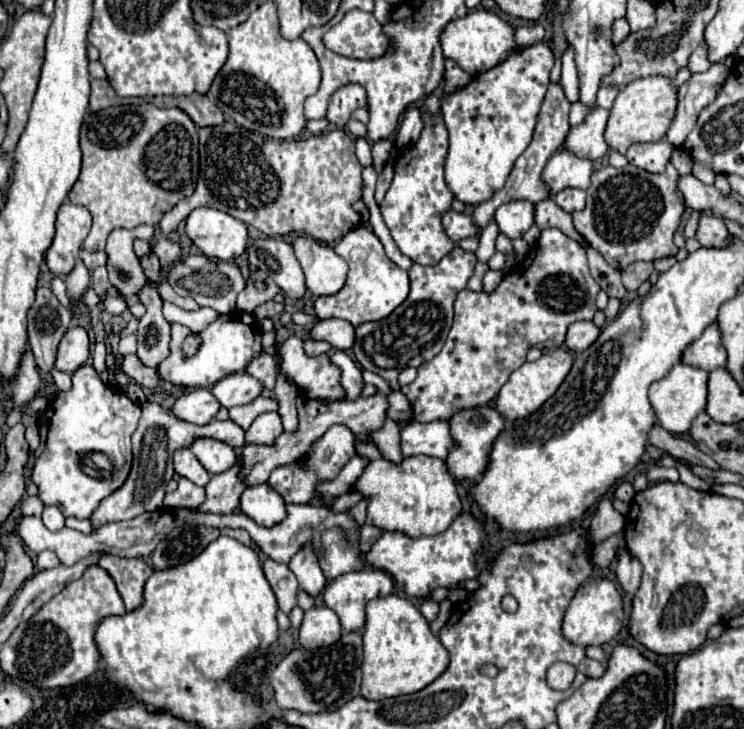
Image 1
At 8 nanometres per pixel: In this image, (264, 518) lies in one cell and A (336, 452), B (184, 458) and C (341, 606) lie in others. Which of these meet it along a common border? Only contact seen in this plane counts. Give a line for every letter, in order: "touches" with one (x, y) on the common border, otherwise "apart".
A: touches (276, 491)
B: apart
C: apart

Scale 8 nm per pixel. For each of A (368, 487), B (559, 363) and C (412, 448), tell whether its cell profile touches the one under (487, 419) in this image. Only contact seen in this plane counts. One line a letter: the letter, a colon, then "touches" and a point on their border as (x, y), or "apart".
A: touches (448, 471)
B: touches (498, 411)
C: touches (451, 438)

